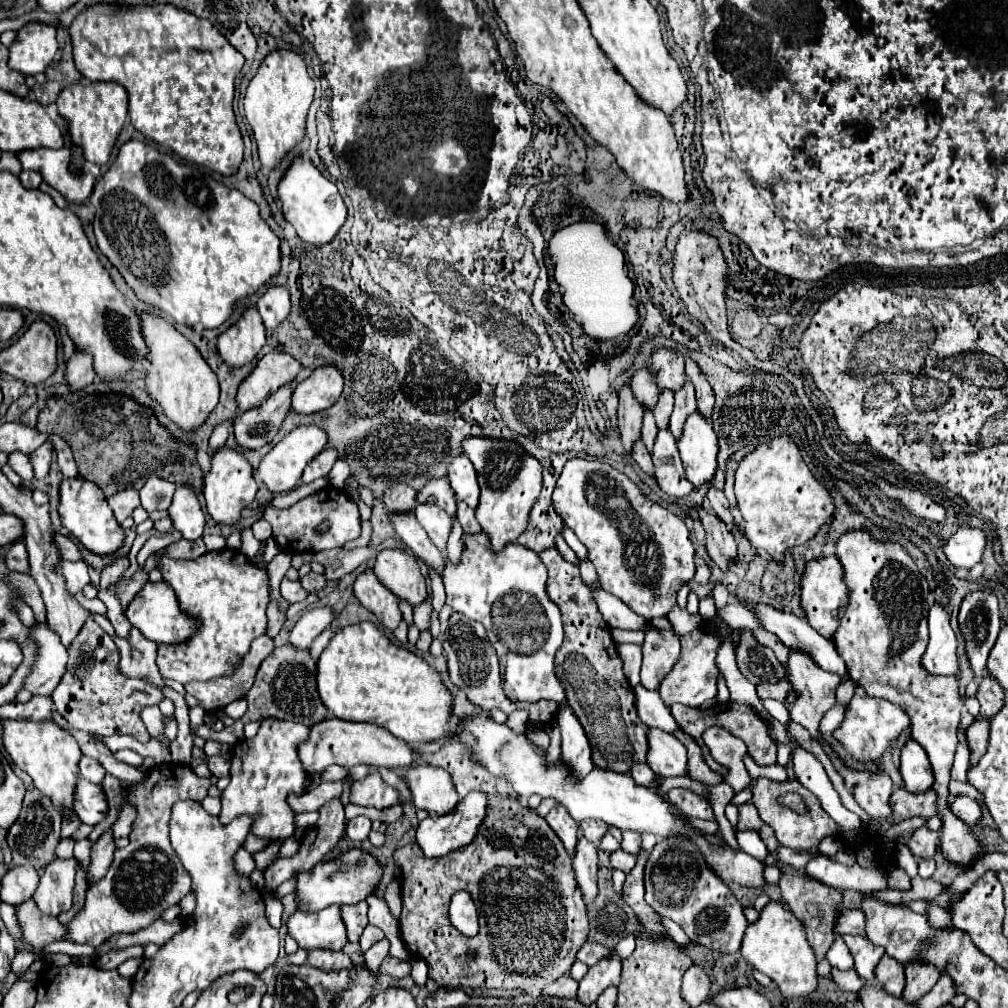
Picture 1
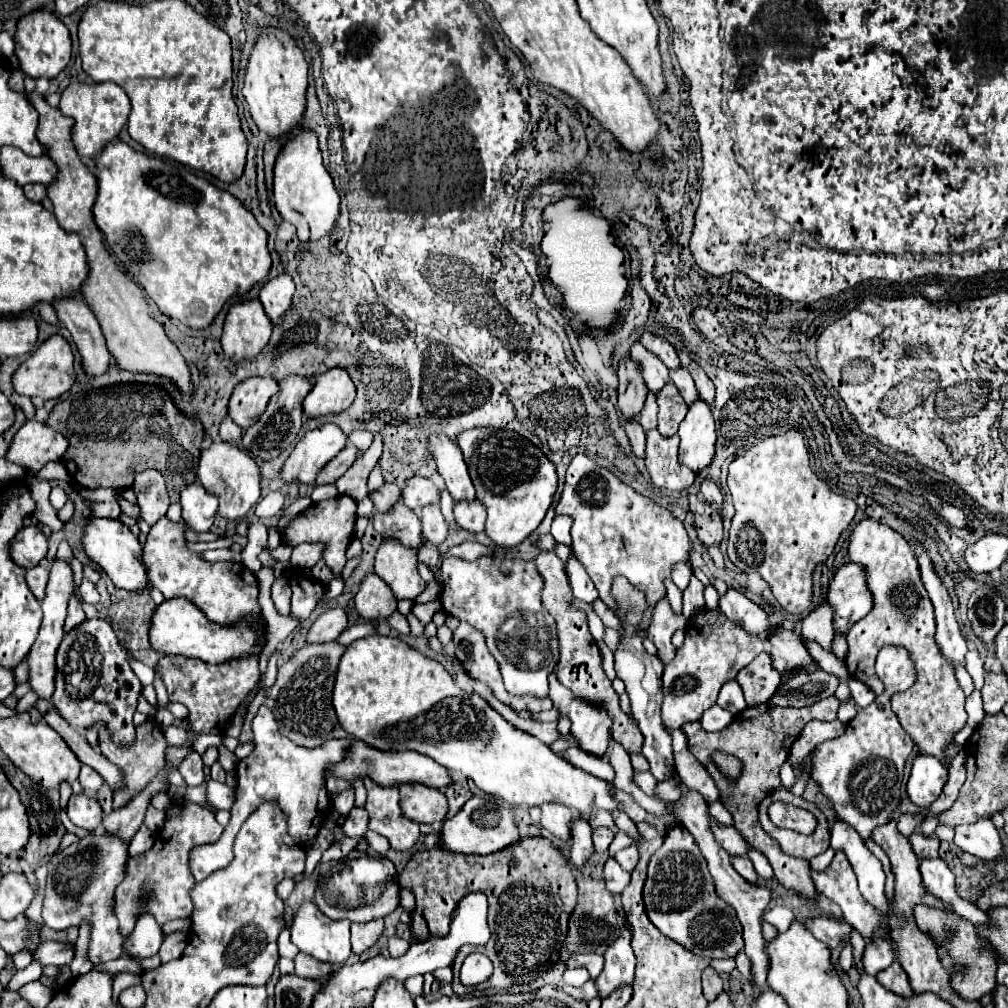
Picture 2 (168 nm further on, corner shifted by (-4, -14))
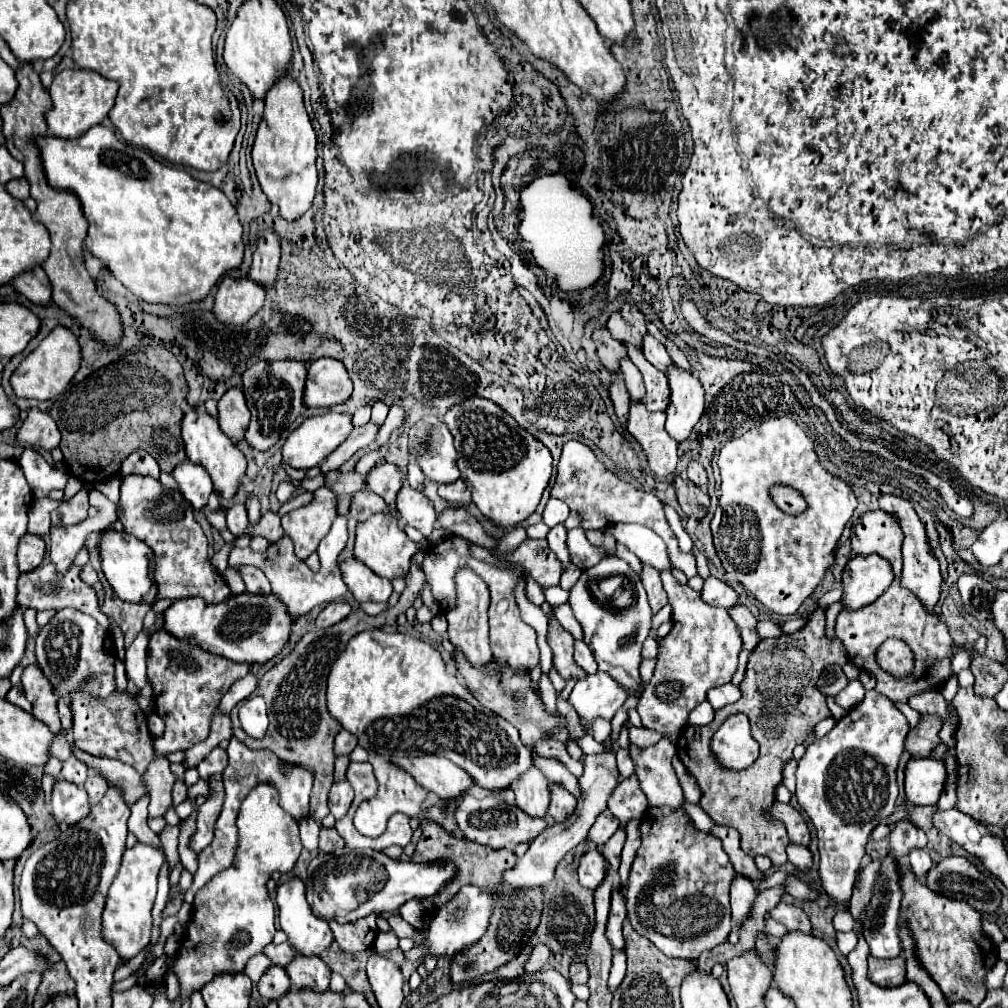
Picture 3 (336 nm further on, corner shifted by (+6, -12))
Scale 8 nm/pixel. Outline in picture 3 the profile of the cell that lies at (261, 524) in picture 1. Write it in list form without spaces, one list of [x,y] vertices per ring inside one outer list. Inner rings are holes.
[[[233,504],[227,508],[227,528],[231,534],[235,534],[235,536],[243,534],[247,524],[249,524],[249,518],[247,518],[245,504]]]

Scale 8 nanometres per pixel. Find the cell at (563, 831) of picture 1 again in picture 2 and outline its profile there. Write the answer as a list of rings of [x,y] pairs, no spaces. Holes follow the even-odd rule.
[[[561,804],[541,806],[541,826],[563,842],[571,840],[571,834],[569,834],[571,820],[573,820],[573,810],[567,806],[561,806]]]

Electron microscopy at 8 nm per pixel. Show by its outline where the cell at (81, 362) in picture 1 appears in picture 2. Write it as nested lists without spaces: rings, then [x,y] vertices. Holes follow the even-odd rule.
[[[59,300],[53,304],[61,324],[71,332],[71,338],[81,356],[83,372],[89,378],[101,376],[107,366],[111,354],[107,352],[107,342],[101,332],[101,326],[91,312],[91,308],[83,300]]]

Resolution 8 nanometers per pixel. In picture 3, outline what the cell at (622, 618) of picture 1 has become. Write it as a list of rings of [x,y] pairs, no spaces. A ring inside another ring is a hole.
[[[557,524],[557,526],[553,526],[553,528],[549,530],[549,534],[547,534],[549,548],[559,556],[563,568],[567,568],[569,562],[571,562],[571,560],[569,560],[569,554],[567,554],[565,538],[567,538],[567,528],[565,528],[565,524]]]

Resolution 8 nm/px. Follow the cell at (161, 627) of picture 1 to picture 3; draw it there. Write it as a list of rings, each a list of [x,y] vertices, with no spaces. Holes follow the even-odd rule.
[[[243,592],[237,596],[229,596],[227,602],[209,604],[203,598],[181,598],[163,614],[165,630],[181,640],[191,640],[211,654],[219,654],[233,662],[245,664],[265,664],[273,660],[287,644],[293,618],[273,594],[265,598]]]

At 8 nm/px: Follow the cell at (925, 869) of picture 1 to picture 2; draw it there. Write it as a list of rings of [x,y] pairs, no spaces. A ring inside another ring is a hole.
[[[941,858],[921,860],[919,872],[923,876],[923,886],[927,888],[927,892],[931,892],[935,898],[943,900],[943,904],[949,904],[955,912],[959,912],[963,918],[971,920],[975,926],[979,922],[985,924],[985,912],[975,908],[971,902],[967,906],[967,902],[957,896],[957,892],[955,892],[955,876],[953,876],[953,872],[947,868],[947,864]]]

